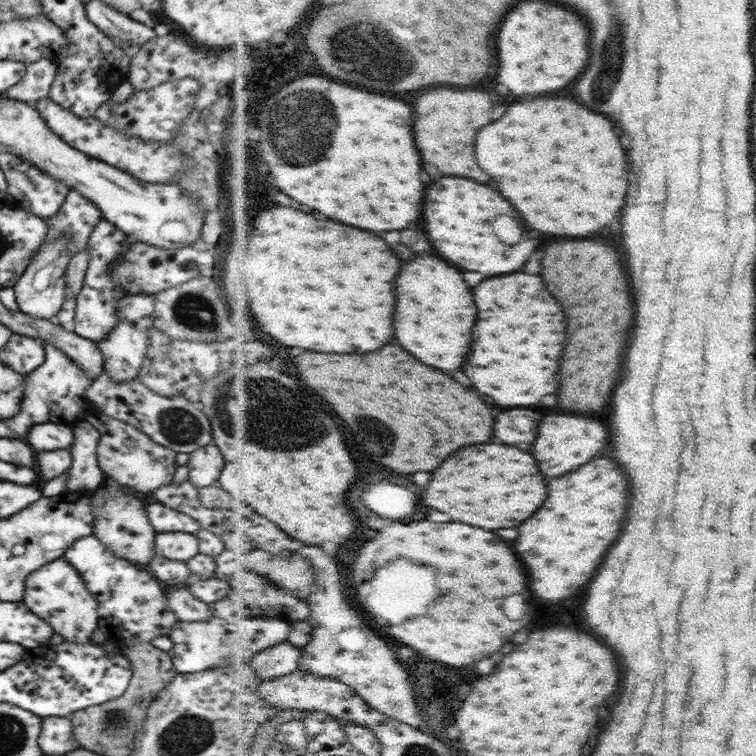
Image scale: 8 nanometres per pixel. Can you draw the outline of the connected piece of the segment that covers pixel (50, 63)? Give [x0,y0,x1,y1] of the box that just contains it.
[4,59,56,103]

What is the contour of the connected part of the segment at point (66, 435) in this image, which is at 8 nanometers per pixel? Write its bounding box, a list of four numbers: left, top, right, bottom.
[26,424,74,452]

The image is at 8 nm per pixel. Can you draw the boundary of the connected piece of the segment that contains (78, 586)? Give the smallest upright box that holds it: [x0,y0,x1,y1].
[24,558,98,644]

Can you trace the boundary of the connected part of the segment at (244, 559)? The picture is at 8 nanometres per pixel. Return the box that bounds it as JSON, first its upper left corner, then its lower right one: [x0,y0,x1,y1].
[215,548,317,600]

